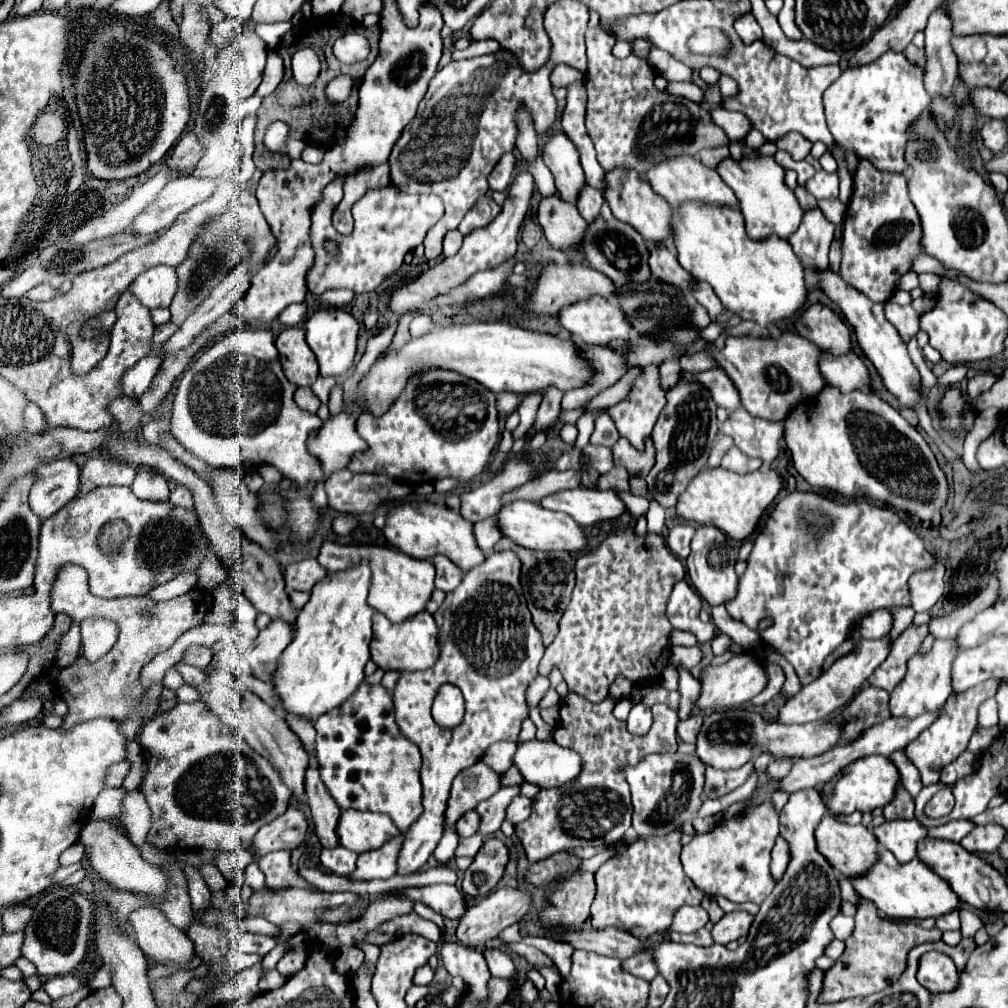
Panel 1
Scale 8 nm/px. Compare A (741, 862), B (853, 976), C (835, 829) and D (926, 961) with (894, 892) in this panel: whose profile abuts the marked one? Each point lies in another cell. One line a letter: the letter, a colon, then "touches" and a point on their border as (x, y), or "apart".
A: apart
B: touches (886, 916)
C: touches (870, 868)
D: apart

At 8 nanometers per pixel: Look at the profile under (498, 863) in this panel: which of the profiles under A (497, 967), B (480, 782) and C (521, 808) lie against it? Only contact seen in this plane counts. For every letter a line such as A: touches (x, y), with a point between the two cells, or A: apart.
A: apart
B: apart
C: apart

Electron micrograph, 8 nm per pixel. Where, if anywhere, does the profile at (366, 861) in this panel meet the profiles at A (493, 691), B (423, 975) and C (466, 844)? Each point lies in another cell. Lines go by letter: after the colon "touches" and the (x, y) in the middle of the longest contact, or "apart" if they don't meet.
A: touches (400, 852)
B: apart
C: apart

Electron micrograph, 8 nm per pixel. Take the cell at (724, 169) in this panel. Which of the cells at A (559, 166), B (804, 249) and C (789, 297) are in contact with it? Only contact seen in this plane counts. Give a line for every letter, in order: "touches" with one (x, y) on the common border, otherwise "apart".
A: apart
B: touches (798, 226)
C: touches (748, 234)

